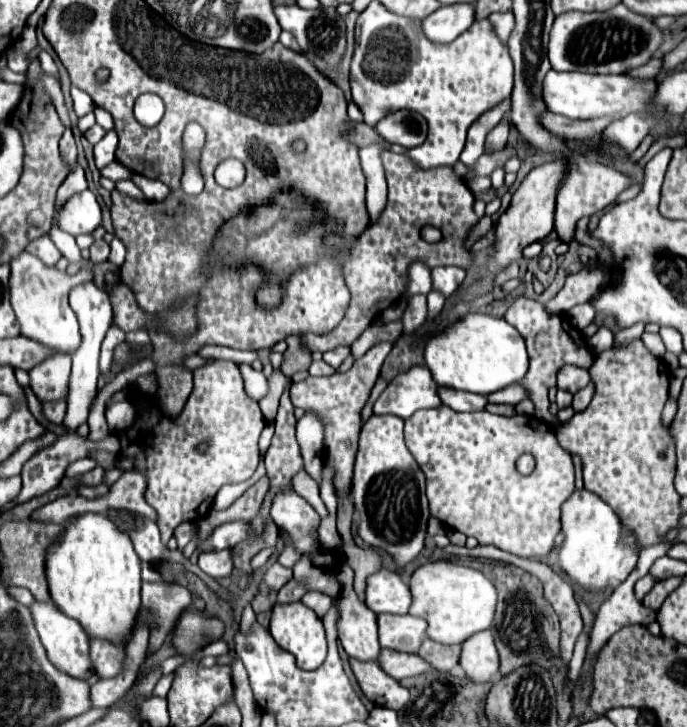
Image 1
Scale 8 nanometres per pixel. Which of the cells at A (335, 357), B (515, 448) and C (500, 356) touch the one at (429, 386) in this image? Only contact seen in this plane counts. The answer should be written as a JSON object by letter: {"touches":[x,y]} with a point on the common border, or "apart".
{"A":"apart","B":{"touches":[423,409]},"C":{"touches":[432,375]}}

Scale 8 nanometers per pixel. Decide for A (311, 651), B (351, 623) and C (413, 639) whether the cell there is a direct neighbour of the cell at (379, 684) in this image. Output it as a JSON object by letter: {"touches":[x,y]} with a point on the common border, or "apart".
{"A":"apart","B":{"touches":[362,660]},"C":"apart"}

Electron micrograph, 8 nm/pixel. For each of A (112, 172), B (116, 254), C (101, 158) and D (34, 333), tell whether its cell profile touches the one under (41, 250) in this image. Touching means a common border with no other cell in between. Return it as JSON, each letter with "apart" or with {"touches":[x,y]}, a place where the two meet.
{"A":"apart","B":"apart","C":"apart","D":{"touches":[39,259]}}

